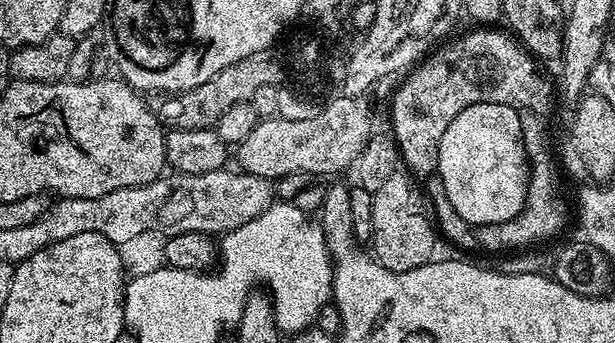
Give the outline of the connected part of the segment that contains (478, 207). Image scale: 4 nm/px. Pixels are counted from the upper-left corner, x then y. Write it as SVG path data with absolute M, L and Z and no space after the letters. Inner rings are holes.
M505 104L466 106L442 134L436 172L450 206L469 226L506 222L524 208L529 169L520 115L517 109Z

